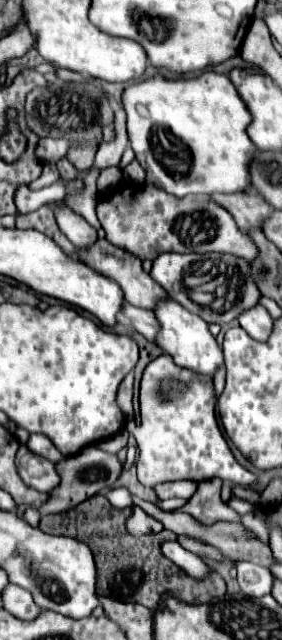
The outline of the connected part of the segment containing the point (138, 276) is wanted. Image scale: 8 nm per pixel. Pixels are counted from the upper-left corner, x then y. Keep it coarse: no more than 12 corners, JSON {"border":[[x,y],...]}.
{"border":[[97,240],[87,266],[121,286],[125,300],[155,310],[169,294],[129,252]]}

